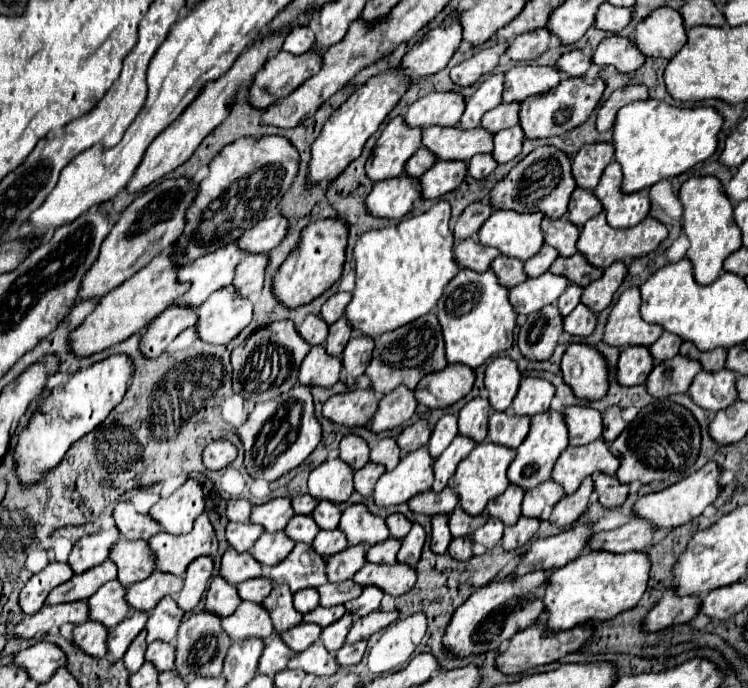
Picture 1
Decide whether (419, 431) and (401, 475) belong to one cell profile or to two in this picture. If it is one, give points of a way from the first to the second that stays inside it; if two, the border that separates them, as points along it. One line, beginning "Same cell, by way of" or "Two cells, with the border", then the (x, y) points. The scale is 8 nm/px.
Two cells, with the border (402, 456), (409, 454), (410, 452), (413, 452), (414, 450), (421, 448), (422, 446), (428, 445)

